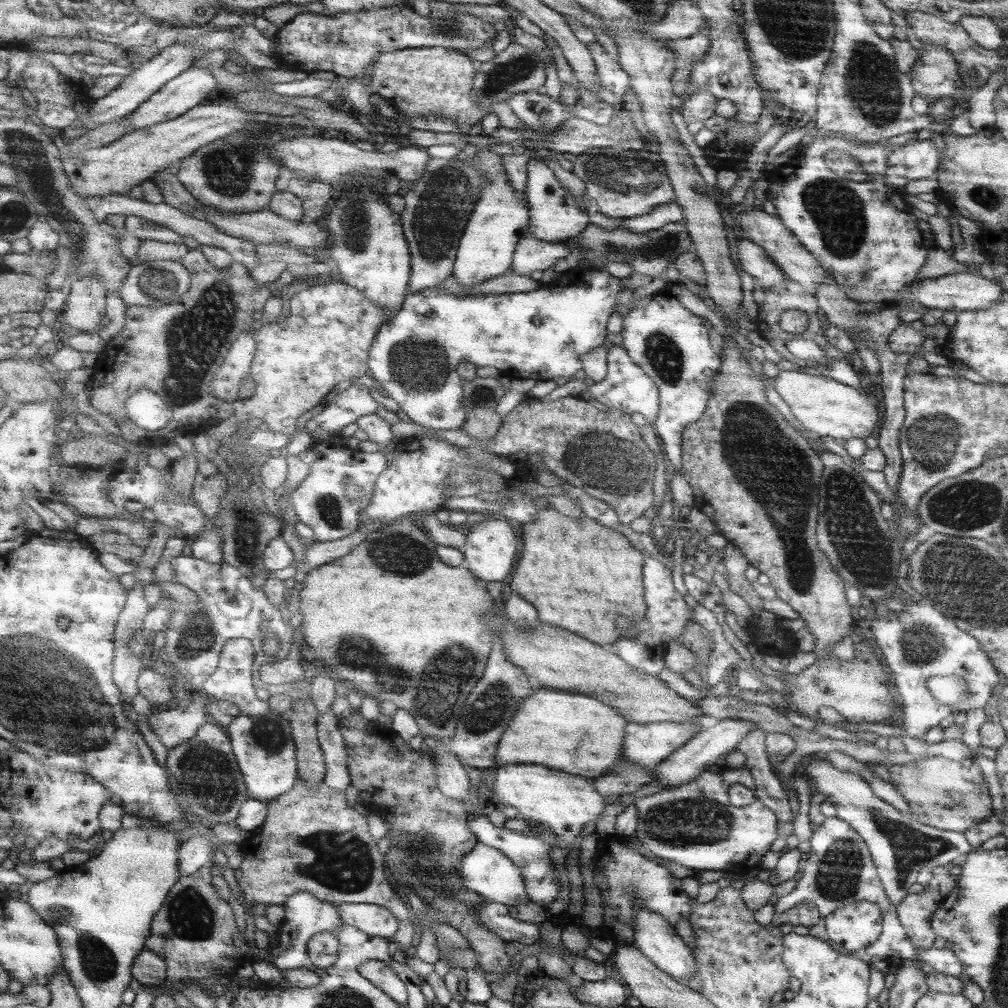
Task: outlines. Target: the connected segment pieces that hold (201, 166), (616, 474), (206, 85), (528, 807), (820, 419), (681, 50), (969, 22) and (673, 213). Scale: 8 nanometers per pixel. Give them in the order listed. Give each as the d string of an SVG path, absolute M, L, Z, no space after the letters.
M303 112L285 118L271 116L269 122L251 122L245 130L237 130L215 144L195 150L193 156L183 158L175 170L185 188L193 192L203 206L223 214L261 212L277 194L275 182L283 166L283 160L277 156L277 146L295 138L319 136L319 130L319 124L315 124L315 120Z
M581 396L555 402L525 398L525 402L505 418L497 436L487 442L487 452L495 456L517 452L543 454L545 472L609 502L627 526L657 504L653 492L657 458L645 444L641 428L637 428L629 414L621 410L601 412Z
M191 68L191 70L183 72L183 76L177 76L175 80L171 80L165 88L161 88L155 96L151 96L151 100L147 100L145 104L141 104L131 116L127 116L129 118L127 120L127 128L129 128L127 134L139 132L139 130L147 130L147 128L151 128L155 124L171 122L171 120L187 114L191 108L199 106L203 102L203 98L207 98L209 92L213 92L213 88L219 88L219 82L207 70Z
M509 764L497 768L497 778L487 792L487 800L499 808L507 804L515 806L523 820L539 824L545 832L553 832L563 848L571 848L577 836L585 834L593 826L593 820L607 810L605 796L597 792L593 780L539 764Z
M783 372L775 376L775 390L789 406L793 418L811 434L819 438L833 438L837 442L875 438L873 430L881 424L881 408L877 408L863 390L855 390L847 384L839 384L827 376L811 376L801 372Z
M709 24L703 26L703 30L691 38L683 40L671 40L671 48L679 54L679 72L675 72L675 92L677 98L685 96L689 88L689 78L693 74L693 68L699 60L703 60L705 52L711 50L711 38L709 38Z
M963 16L959 20L961 28L985 50L1005 50L1003 48L1003 32L991 22L991 18L983 16Z
M667 204L665 208L659 208L659 212L651 212L651 216L639 216L639 218L627 218L623 220L625 226L621 226L627 232L635 232L635 234L649 234L655 230L661 230L667 224L677 224L683 222L683 210L677 204Z

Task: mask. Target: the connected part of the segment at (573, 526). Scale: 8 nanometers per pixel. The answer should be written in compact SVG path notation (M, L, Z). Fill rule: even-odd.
M553 508L541 510L539 520L521 530L523 556L513 574L511 590L539 610L543 624L569 630L605 648L619 640L639 638L641 622L649 612L643 582L647 558L631 546L625 534L597 524L585 514L579 522ZM617 618L629 618L631 626L623 628Z

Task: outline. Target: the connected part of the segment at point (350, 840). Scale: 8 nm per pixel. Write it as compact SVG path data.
M299 780L295 788L269 804L269 816L261 834L251 834L243 850L249 854L237 870L239 888L249 906L263 902L265 906L285 906L291 896L311 892L321 902L335 906L371 904L393 912L401 930L391 938L393 950L413 948L417 936L411 922L411 910L391 888L387 858L379 852L377 840L371 834L369 814L359 814L351 806L345 790L331 788L327 782L309 784Z

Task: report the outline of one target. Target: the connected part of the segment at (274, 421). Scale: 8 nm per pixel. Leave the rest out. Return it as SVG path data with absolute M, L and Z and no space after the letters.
M341 280L299 292L289 304L289 318L263 324L255 334L259 350L251 376L257 382L257 392L249 400L235 402L235 420L261 418L269 430L295 436L299 420L319 408L339 382L369 374L371 348L389 314L363 290Z

